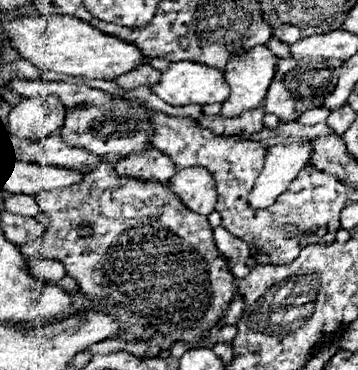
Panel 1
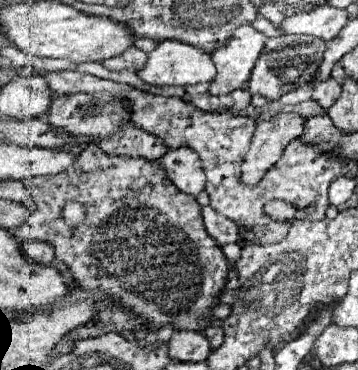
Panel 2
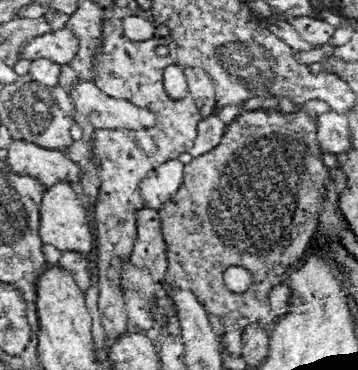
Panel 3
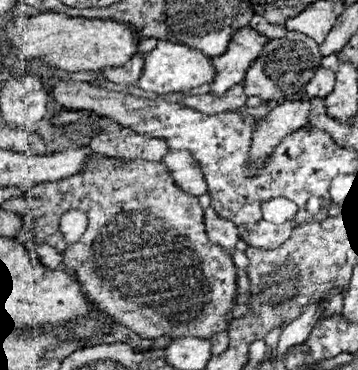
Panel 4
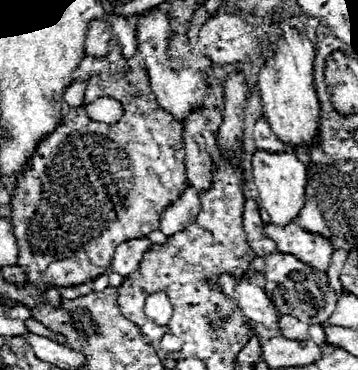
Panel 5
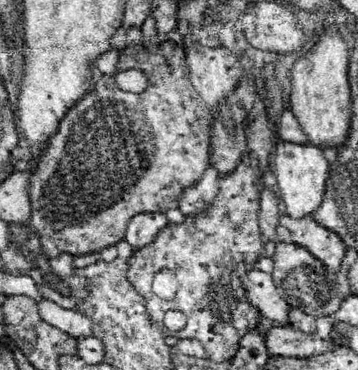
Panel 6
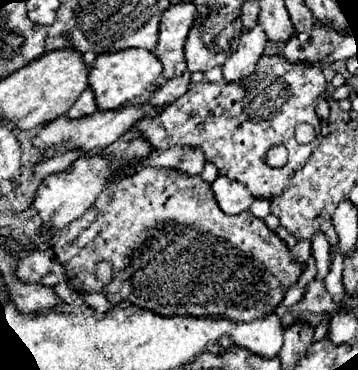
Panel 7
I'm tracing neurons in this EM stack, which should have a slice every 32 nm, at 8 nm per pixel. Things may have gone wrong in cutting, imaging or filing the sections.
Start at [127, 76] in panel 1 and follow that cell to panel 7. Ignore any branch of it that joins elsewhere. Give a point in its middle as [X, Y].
[86, 105]

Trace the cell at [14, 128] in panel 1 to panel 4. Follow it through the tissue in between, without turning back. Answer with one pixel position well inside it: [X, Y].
[24, 101]

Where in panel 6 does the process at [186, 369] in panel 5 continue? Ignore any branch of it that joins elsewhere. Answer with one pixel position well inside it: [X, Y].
[190, 347]

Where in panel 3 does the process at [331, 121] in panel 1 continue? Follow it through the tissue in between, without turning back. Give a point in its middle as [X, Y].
[45, 70]

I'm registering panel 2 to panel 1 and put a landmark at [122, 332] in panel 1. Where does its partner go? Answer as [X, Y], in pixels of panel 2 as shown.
[113, 315]

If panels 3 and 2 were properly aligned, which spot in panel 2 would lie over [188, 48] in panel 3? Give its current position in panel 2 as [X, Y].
[308, 233]

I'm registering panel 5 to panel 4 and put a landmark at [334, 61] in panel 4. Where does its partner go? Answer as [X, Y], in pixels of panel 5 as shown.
[315, 337]

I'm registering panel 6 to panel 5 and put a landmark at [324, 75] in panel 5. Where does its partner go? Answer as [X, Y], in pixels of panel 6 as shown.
[356, 71]

